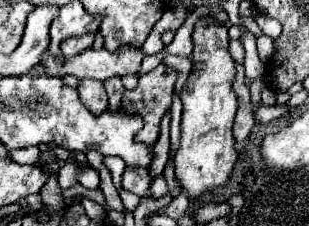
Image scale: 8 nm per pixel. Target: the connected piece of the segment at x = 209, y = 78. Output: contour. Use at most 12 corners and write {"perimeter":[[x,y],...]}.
{"perimeter":[[198,21],[180,95],[180,187],[196,201],[238,159],[228,29]]}

